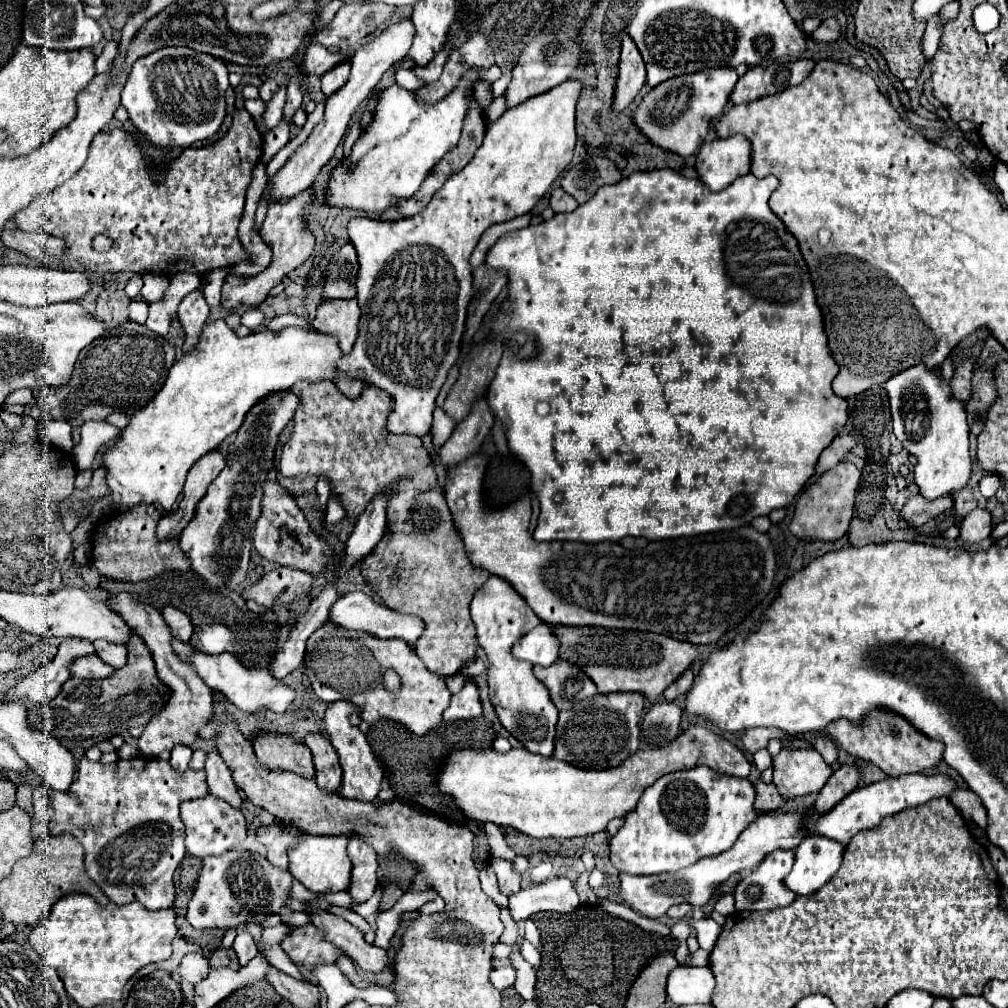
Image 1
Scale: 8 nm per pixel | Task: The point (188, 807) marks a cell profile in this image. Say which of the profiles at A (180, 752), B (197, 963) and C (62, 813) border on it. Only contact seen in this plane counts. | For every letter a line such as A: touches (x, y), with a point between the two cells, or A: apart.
A: apart
B: apart
C: touches (182, 819)

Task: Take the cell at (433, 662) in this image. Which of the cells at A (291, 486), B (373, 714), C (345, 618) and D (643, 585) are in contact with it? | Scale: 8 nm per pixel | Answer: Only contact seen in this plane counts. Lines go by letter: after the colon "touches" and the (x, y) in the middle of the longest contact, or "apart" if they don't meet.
A: touches (298, 475)
B: touches (426, 666)
C: touches (408, 614)
D: touches (463, 537)

